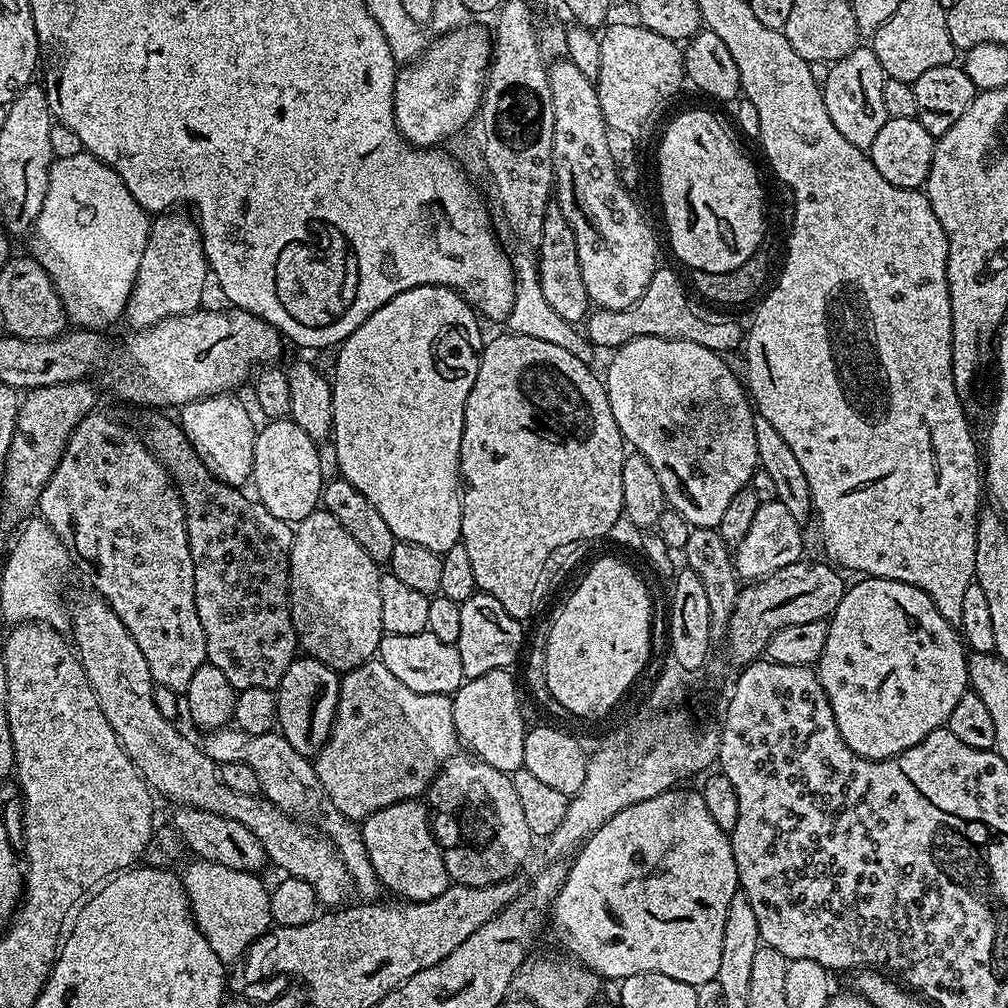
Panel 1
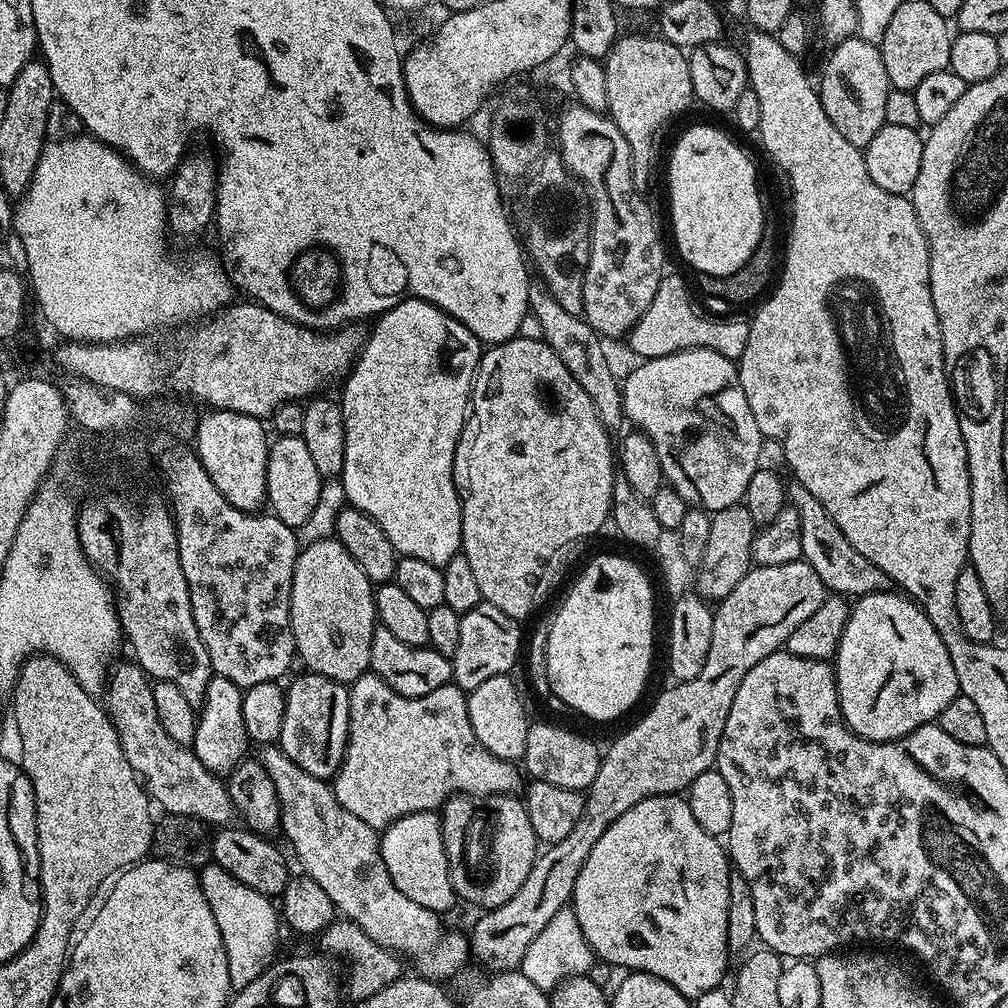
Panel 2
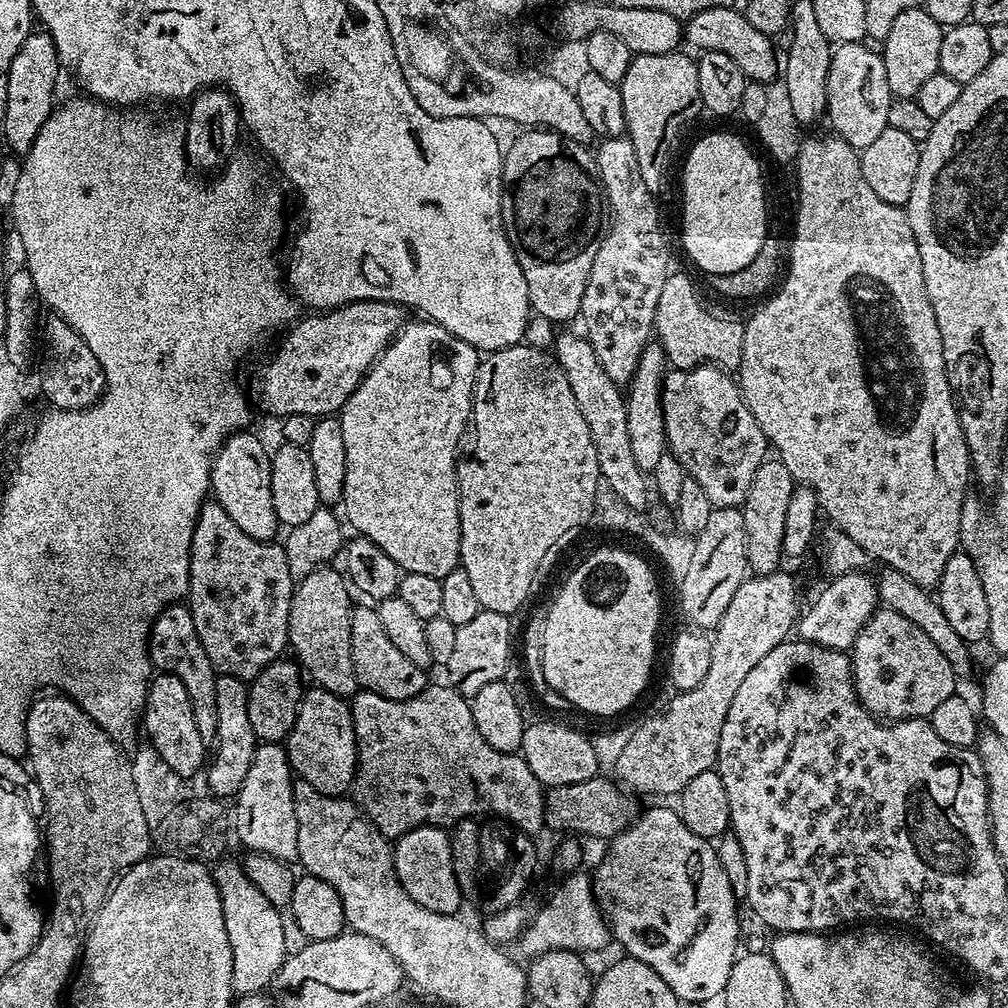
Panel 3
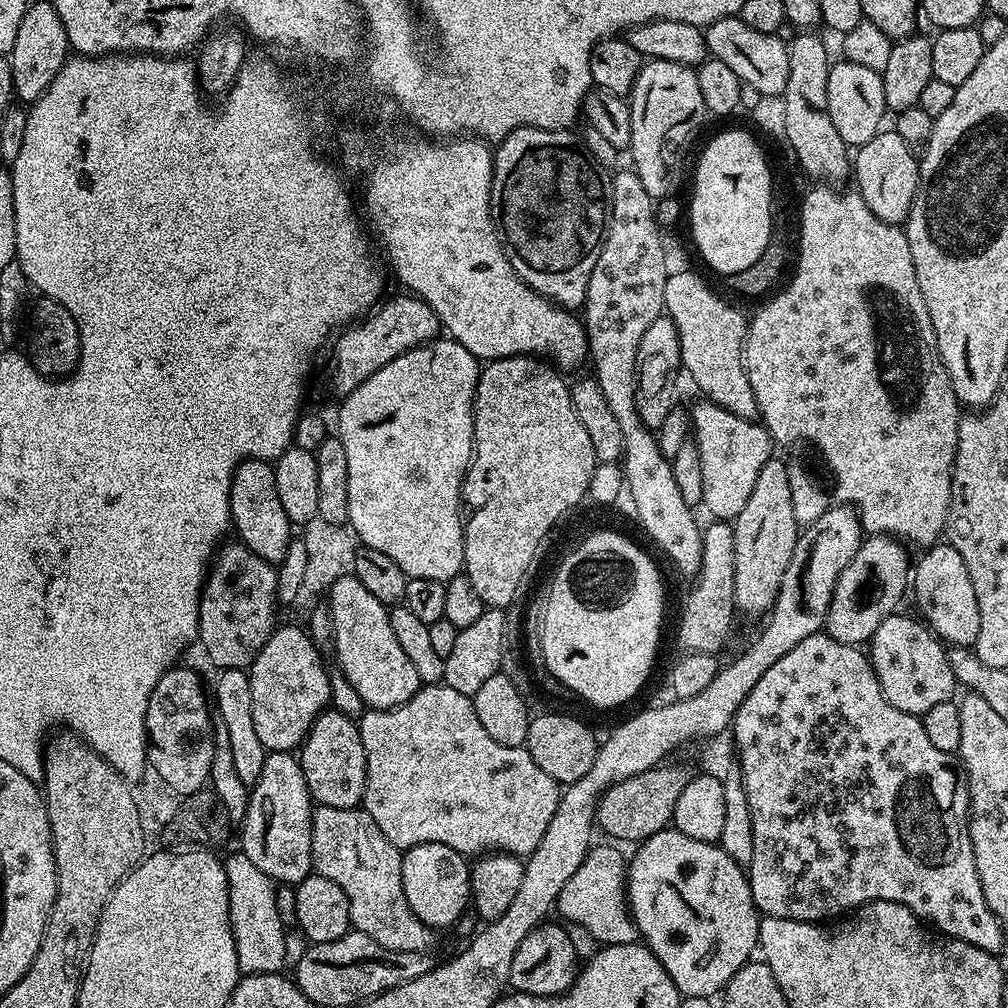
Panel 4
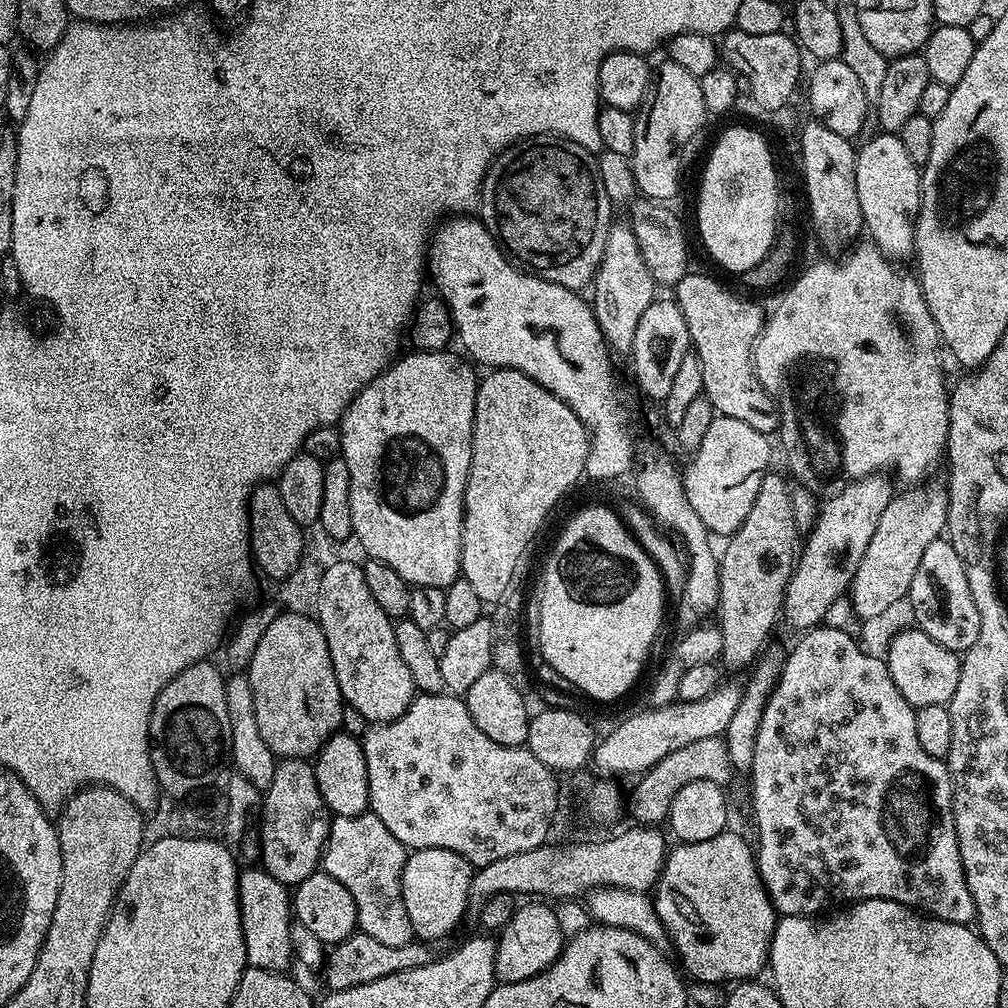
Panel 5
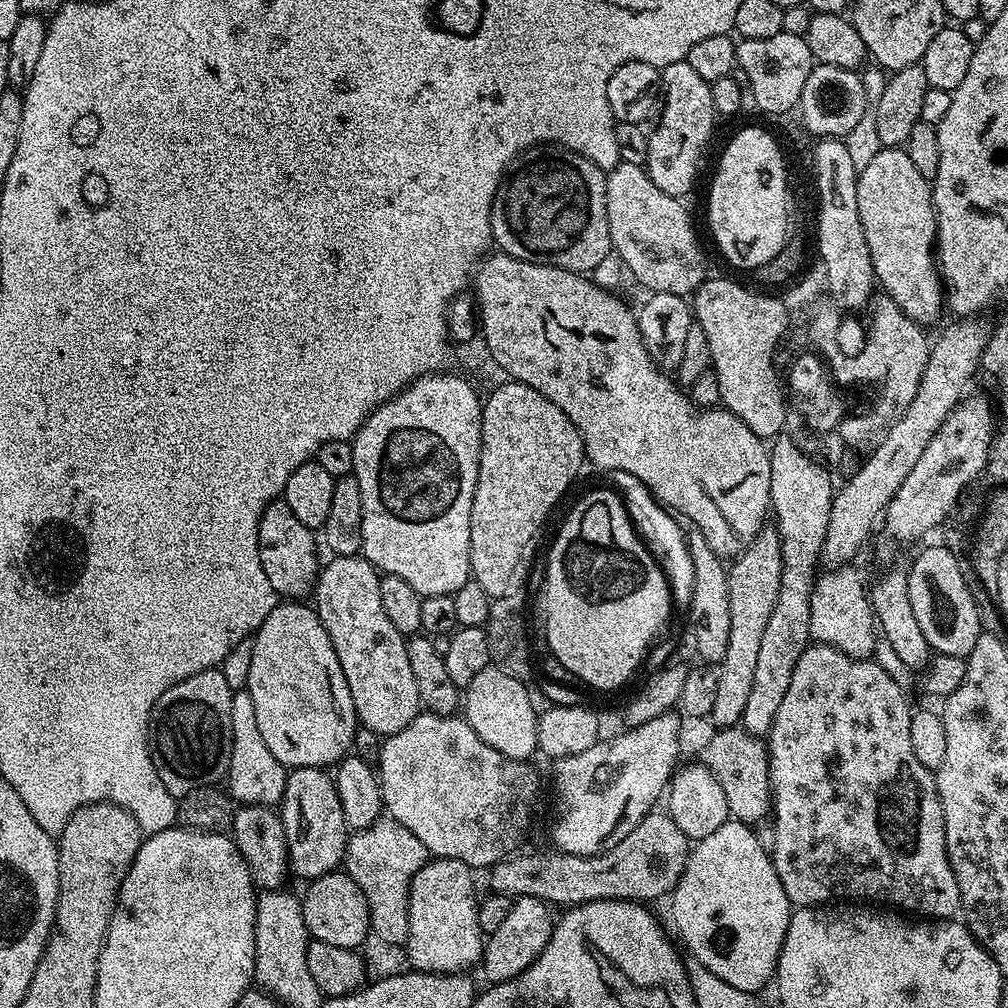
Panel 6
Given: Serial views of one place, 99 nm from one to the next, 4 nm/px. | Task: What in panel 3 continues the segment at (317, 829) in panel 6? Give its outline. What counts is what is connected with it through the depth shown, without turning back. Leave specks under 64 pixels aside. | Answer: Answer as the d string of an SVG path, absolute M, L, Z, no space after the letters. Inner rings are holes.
M280 742L257 743L246 782L242 782L234 797L234 836L245 844L249 853L260 853L285 862L297 859L298 814L294 814L293 783L287 747Z

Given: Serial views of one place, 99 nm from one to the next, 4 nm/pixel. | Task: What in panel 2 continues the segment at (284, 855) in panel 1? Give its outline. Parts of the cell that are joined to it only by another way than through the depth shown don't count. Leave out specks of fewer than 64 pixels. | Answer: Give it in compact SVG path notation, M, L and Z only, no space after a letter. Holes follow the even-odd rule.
M133 661L117 663L109 673L104 692L106 711L112 724L119 734L120 745L126 760L137 775L151 799L164 807L163 811L170 816L192 816L209 826L224 826L237 819L238 809L236 803L230 798L227 783L217 773L206 770L202 762L198 762L195 752L187 744L180 744L166 730L162 730L162 722L158 722L158 710L154 710L154 694L149 677Z

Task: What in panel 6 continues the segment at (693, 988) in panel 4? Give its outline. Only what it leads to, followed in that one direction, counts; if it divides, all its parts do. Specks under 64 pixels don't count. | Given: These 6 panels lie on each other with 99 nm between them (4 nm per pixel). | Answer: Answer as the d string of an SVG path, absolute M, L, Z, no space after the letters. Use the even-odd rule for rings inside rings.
M729 818L722 826L718 826L718 830L714 830L714 834L709 834L708 837L695 841L691 845L682 878L670 893L670 901L672 900L672 920L676 923L676 932L684 939L685 946L692 951L689 952L691 959L702 962L702 966L706 966L706 970L718 974L718 978L722 978L722 982L730 982L730 986L738 986L738 990L759 993L760 988L766 987L767 984L769 987L770 981L776 975L776 963L780 960L780 951L784 945L786 930L794 911L794 905L788 901L786 890L782 890L782 882L774 870L772 858L765 841L763 844L752 831L753 829L742 821Z

